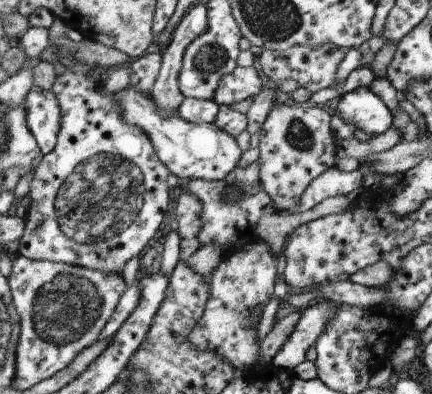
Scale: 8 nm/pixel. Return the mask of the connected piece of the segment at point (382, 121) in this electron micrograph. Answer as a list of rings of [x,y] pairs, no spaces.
[[[359,87],[340,97],[338,115],[371,136],[386,134],[393,126],[392,111],[370,87]]]

